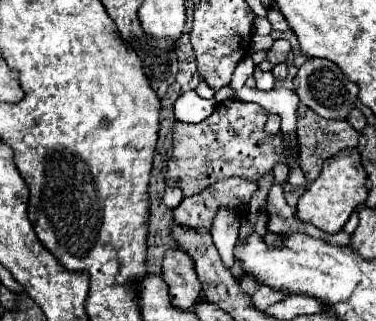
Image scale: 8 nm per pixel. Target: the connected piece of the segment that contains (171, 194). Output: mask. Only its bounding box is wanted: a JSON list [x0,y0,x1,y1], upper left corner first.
[163,188,183,210]

